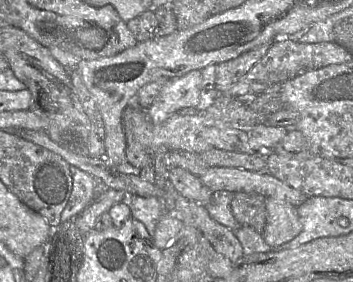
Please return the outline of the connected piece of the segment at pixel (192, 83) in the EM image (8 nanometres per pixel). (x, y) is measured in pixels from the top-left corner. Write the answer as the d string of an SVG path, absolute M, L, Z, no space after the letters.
M198 69L166 80L159 95L146 110L152 123L160 124L181 109L201 106L204 93L200 83L201 71Z

